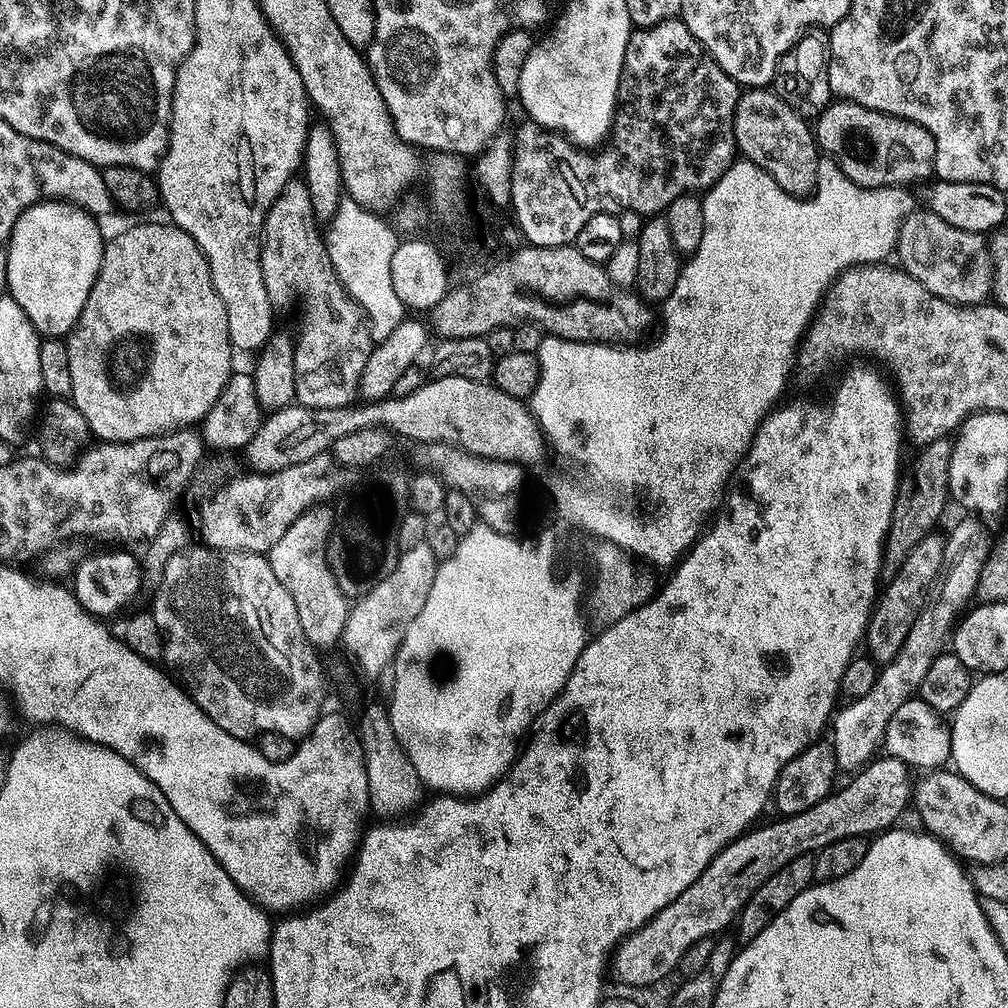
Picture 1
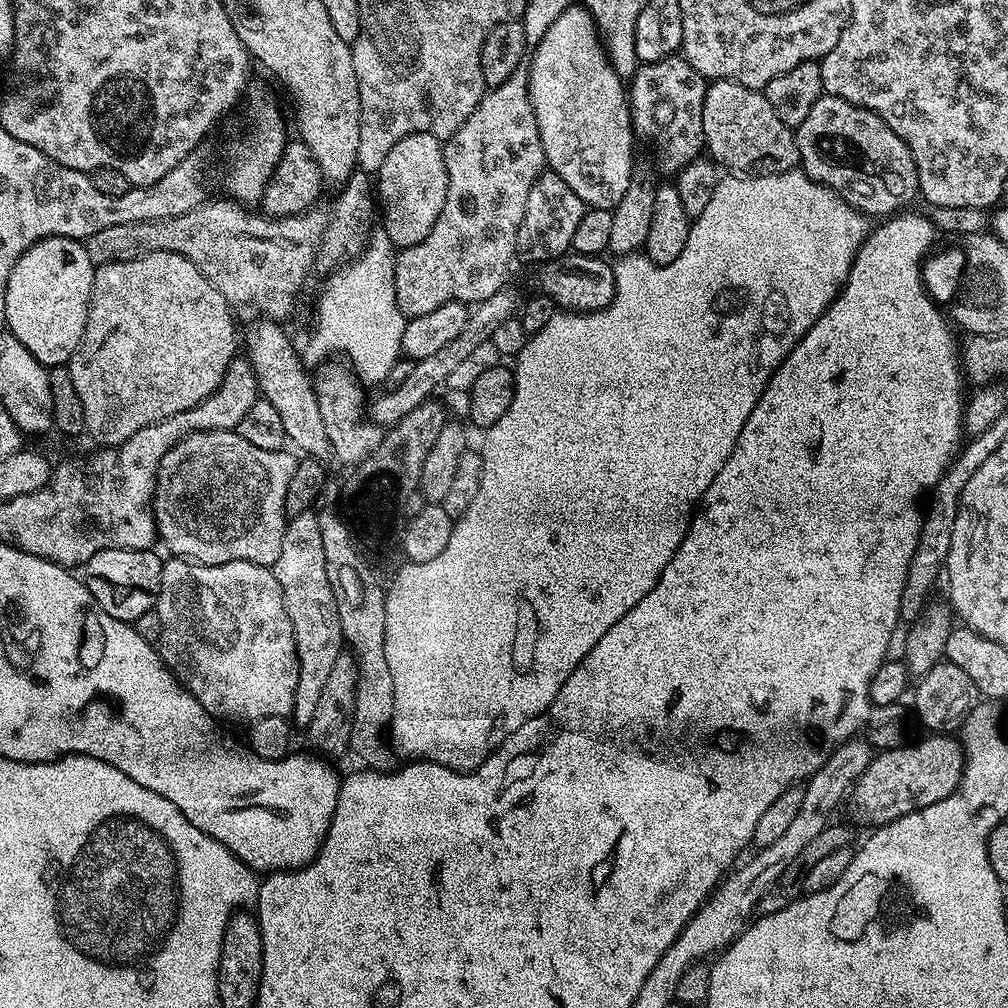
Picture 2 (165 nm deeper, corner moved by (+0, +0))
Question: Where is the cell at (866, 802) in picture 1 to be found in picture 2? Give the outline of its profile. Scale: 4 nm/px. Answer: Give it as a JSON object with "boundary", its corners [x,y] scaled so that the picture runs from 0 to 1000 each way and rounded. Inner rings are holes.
{"boundary":[[[921,728],[910,738],[882,742],[866,749],[863,760],[849,773],[843,795],[849,806],[864,819],[881,817],[935,796],[948,786],[956,767],[956,743],[951,733],[940,728]]]}

